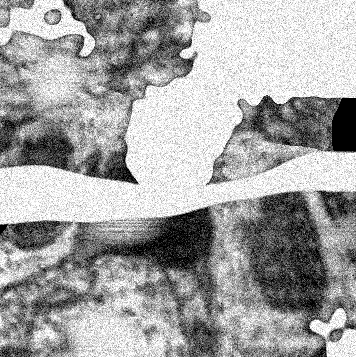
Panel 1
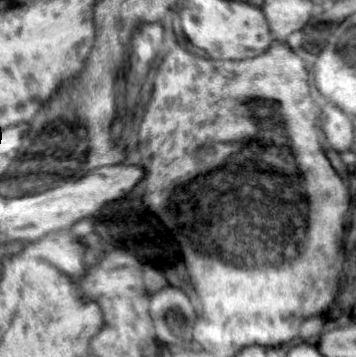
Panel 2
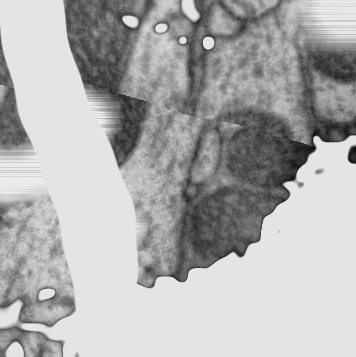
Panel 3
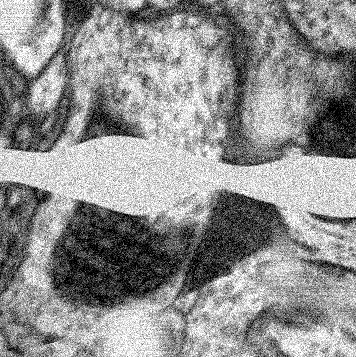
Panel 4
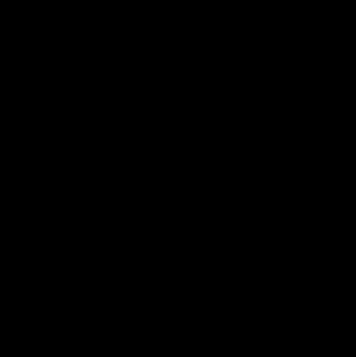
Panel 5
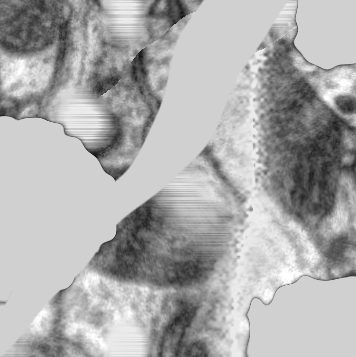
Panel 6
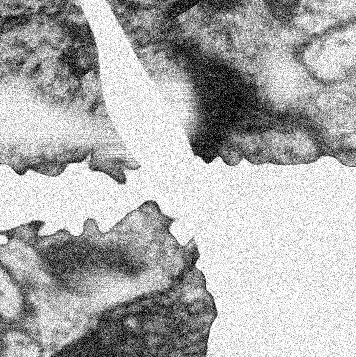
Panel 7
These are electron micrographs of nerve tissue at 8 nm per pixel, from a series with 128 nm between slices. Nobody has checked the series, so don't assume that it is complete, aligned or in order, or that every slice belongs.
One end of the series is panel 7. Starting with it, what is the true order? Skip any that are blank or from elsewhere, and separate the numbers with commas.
7, 1, 4, 2, 6, 3

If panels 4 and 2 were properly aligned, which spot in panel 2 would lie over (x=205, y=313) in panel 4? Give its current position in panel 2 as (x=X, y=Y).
(x=130, y=287)

